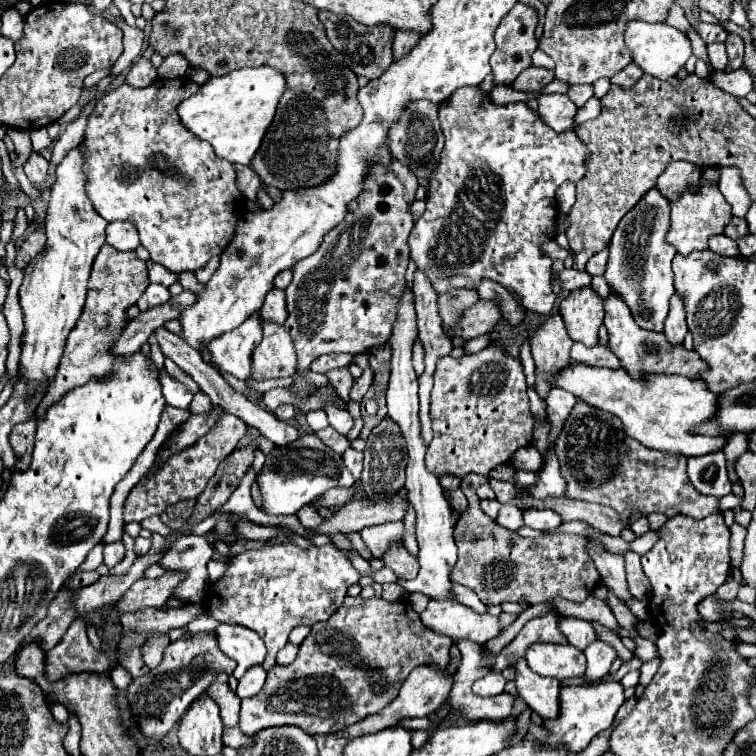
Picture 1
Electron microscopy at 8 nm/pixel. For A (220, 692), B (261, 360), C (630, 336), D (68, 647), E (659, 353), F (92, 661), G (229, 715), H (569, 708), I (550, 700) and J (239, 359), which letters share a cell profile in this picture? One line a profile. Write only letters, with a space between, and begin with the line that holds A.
A G
B
C E
D F
H
I
J

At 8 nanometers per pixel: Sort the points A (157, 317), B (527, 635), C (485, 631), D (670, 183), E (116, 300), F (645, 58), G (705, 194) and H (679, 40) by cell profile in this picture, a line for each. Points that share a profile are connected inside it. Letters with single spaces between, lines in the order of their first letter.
A
B
C
D
E
F H
G

